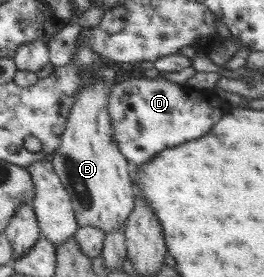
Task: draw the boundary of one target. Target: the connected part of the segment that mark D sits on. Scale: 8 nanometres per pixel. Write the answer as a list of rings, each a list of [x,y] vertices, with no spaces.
[[[161,77],[130,78],[116,84],[109,101],[109,112],[117,144],[134,167],[151,161],[165,148],[203,137],[223,115],[219,107],[211,107],[201,93],[195,93],[195,89],[185,91],[181,85]]]

